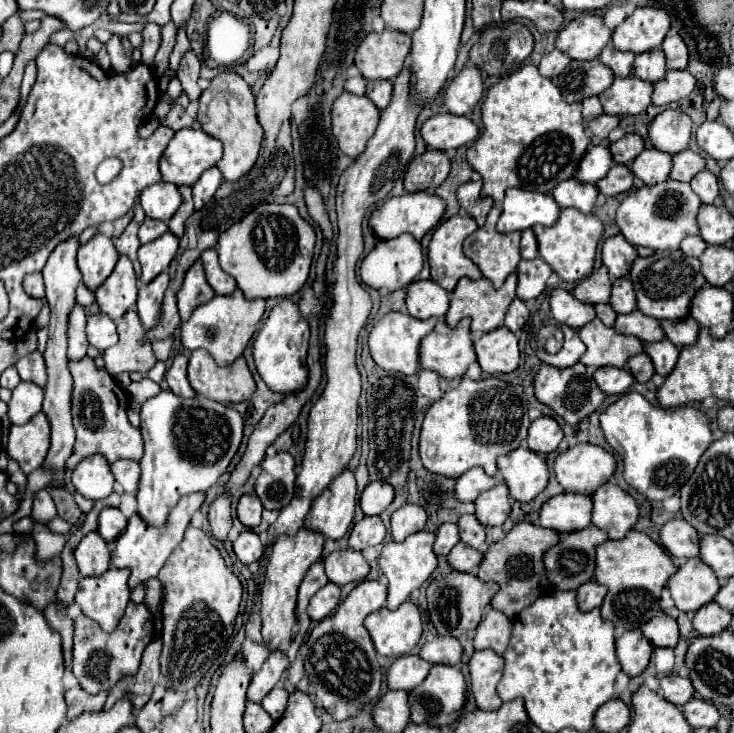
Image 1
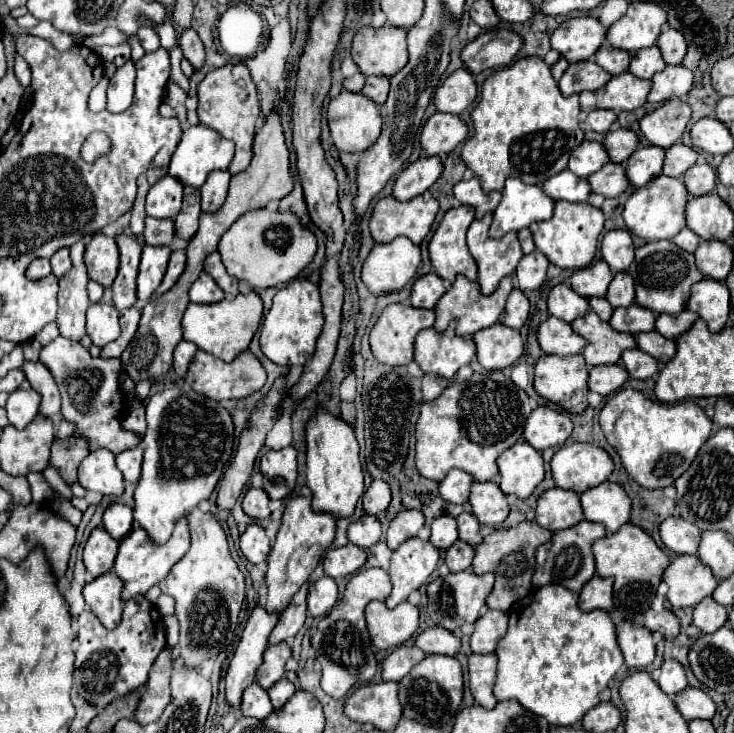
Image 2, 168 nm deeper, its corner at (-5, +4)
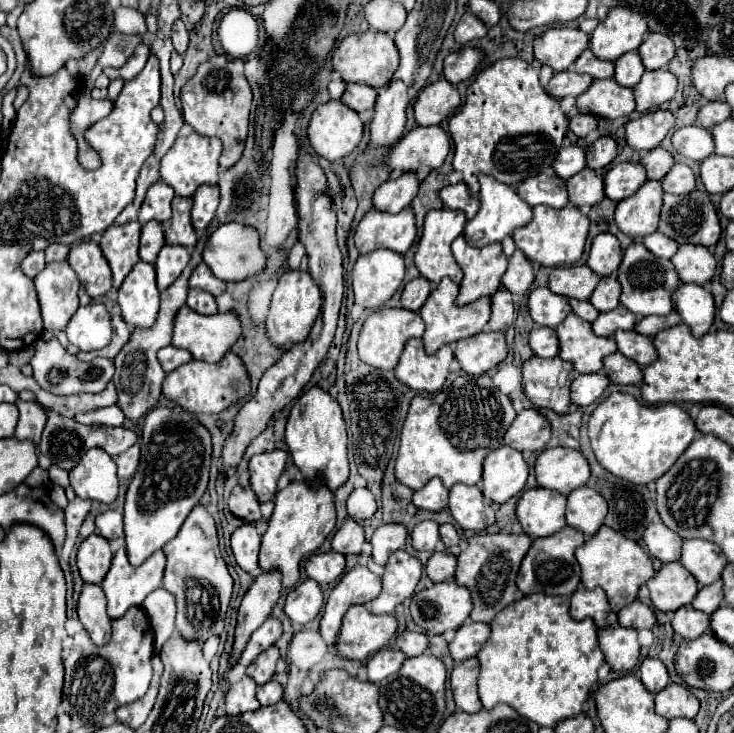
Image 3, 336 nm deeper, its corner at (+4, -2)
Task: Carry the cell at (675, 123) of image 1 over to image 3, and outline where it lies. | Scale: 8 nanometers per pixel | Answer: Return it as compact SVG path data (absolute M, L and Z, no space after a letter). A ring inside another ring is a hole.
M668 109L650 111L626 123L626 141L636 151L652 151L674 129L676 117Z

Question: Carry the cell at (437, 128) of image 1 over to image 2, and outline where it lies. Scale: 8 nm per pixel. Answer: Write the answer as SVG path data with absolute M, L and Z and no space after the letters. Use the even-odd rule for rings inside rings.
M435 113L427 119L427 123L421 129L419 143L427 157L433 155L449 155L459 143L467 139L467 125L459 119L459 115L447 115L447 113Z

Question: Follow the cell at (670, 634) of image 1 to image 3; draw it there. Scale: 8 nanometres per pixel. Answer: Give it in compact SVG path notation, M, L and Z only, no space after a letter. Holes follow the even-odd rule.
M634 601L632 605L624 607L618 613L618 621L620 621L620 625L632 627L632 629L638 629L638 631L640 629L654 629L658 625L654 611L640 601Z

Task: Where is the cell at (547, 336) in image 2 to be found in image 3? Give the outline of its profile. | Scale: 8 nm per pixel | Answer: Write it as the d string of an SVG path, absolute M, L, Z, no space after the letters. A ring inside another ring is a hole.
M536 325L530 331L530 347L532 347L534 355L538 355L538 357L556 357L560 353L558 335L550 327Z

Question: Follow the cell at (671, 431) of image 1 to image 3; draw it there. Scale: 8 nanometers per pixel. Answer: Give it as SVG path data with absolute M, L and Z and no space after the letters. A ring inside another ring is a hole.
M612 393L588 421L588 437L598 463L620 479L648 485L664 475L698 435L694 421L674 403L642 405L628 393Z

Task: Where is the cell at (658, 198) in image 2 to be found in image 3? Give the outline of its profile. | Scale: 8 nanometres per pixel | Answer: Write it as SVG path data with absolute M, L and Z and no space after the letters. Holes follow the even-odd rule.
M646 181L634 195L628 199L622 199L616 207L616 225L624 235L630 235L634 239L644 239L644 235L652 235L658 231L660 211L662 211L662 183L660 181Z

